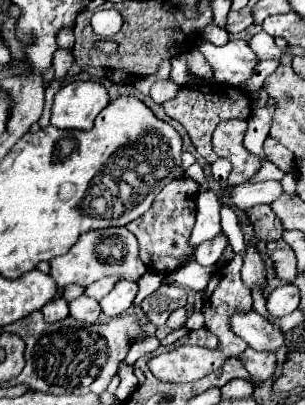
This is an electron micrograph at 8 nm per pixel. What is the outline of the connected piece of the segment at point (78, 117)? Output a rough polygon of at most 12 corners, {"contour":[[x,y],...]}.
{"contour":[[73,80],[51,108],[57,128],[91,130],[109,104],[103,84]]}

